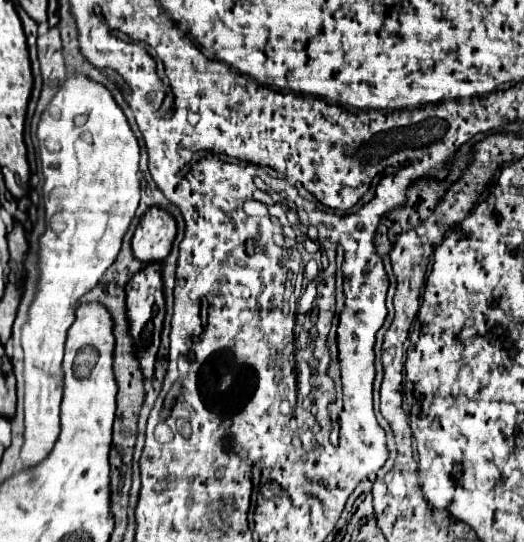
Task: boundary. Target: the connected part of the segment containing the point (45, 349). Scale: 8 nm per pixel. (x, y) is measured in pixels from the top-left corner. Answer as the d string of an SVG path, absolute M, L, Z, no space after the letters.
M79 73L67 75L65 83L47 105L37 129L41 145L41 163L45 175L45 221L47 229L39 239L39 291L29 309L29 321L23 327L25 351L25 443L21 463L25 469L39 465L59 437L59 405L63 397L63 347L65 335L75 319L75 307L81 295L91 291L103 273L115 261L123 235L139 205L139 143L125 113L115 103L111 91L91 77Z

